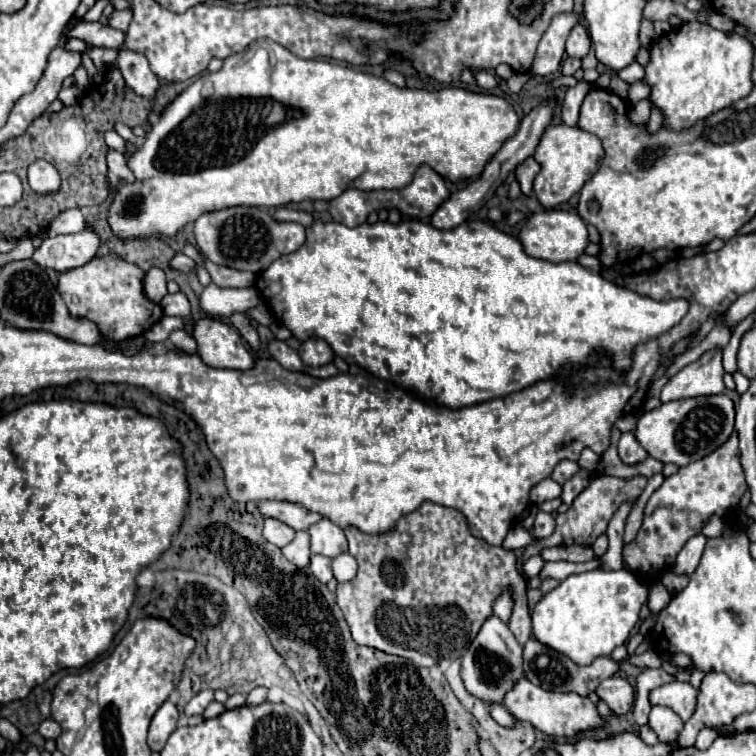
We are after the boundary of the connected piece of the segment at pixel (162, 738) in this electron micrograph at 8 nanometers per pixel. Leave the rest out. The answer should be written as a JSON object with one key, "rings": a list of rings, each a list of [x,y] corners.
{"rings":[[[165,702],[155,712],[155,716],[151,720],[151,726],[149,726],[149,738],[147,738],[147,744],[149,744],[151,750],[155,750],[155,752],[161,752],[163,750],[167,738],[177,728],[177,720],[179,720],[179,710],[171,702]]]}

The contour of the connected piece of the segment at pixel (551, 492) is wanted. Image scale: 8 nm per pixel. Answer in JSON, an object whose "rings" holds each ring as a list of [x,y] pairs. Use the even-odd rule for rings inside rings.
{"rings":[[[551,478],[541,480],[541,482],[535,484],[535,486],[531,488],[531,492],[529,492],[531,502],[535,502],[535,504],[541,504],[541,502],[545,502],[545,500],[553,500],[553,498],[557,498],[559,494],[561,494],[561,486],[559,486],[557,482],[553,482]]]}

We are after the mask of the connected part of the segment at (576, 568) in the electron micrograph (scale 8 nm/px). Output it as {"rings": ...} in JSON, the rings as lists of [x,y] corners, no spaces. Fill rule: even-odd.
{"rings":[[[593,558],[591,562],[583,562],[583,564],[573,564],[573,562],[547,562],[545,568],[541,570],[539,578],[557,578],[557,580],[565,580],[571,574],[579,574],[579,572],[587,572],[587,570],[595,570],[601,566],[599,558]]]}

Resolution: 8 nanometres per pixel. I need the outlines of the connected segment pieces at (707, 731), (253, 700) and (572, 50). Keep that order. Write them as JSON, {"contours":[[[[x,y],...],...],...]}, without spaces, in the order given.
{"contours":[[[[703,728],[703,730],[697,734],[695,746],[697,746],[699,750],[705,750],[705,748],[709,748],[709,746],[713,744],[715,738],[717,738],[717,730],[713,730],[713,728]]],[[[253,688],[249,694],[247,694],[247,704],[249,706],[259,706],[261,702],[267,702],[267,688]]],[[[575,24],[569,38],[567,38],[567,54],[573,58],[583,58],[589,54],[591,38],[581,24]]]]}

